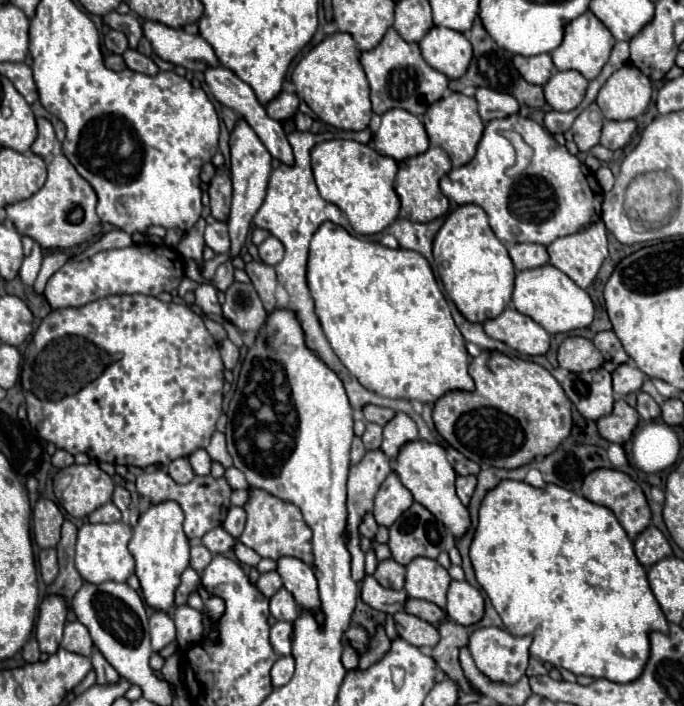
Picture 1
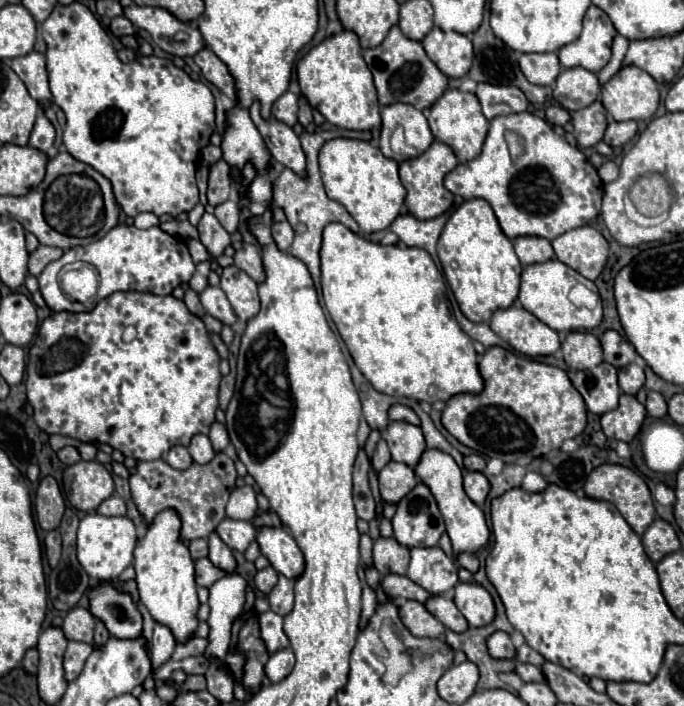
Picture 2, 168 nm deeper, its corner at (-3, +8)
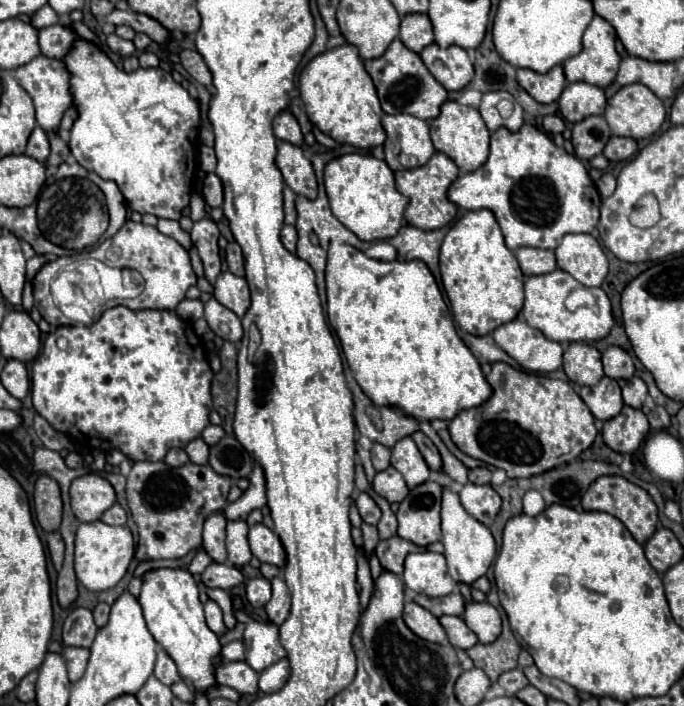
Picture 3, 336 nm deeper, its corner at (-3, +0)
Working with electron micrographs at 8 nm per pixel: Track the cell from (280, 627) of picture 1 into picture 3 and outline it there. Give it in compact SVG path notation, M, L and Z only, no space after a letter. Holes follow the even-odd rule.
M237 614L239 622L245 624L243 630L243 646L245 646L245 662L255 672L263 672L267 666L285 658L287 652L279 642L279 626L273 622L257 622L243 614Z

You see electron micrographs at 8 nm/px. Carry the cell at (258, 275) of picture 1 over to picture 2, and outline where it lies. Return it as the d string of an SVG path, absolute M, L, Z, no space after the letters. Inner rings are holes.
M243 244L243 248L235 252L233 260L235 260L235 266L241 268L243 272L247 272L255 282L265 280L261 254L259 254L259 248L255 244Z

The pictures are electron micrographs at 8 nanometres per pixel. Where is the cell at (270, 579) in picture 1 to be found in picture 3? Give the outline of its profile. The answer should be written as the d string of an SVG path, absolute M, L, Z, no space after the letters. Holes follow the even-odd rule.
M253 578L247 582L247 588L245 588L245 596L247 596L247 602L253 606L253 608L261 608L269 602L271 598L271 582L265 580L265 578Z

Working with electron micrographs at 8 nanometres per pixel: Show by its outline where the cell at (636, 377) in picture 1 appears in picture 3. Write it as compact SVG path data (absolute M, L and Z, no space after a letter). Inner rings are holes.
M633 376L631 380L625 382L625 386L623 386L623 402L627 406L641 408L643 402L645 402L645 396L647 396L647 384L639 376Z

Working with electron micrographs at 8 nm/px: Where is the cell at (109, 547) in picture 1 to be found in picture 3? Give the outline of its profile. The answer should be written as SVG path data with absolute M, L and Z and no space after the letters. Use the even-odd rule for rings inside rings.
M101 520L79 524L75 536L75 574L77 580L93 592L113 588L127 572L135 554L135 540L129 528L125 526L109 526Z

